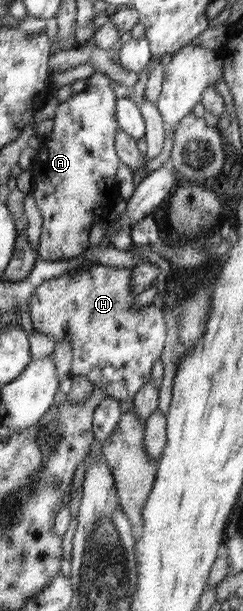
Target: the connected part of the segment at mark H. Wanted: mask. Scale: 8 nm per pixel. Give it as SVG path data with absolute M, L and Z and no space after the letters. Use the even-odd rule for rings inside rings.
M92 264L77 275L65 274L41 283L28 302L33 329L53 336L56 345L63 338L69 338L73 353L71 379L83 375L94 386L103 386L107 397L120 402L134 399L145 387L151 367L159 359L165 343L161 307L147 305L135 310L135 295L131 269Z

